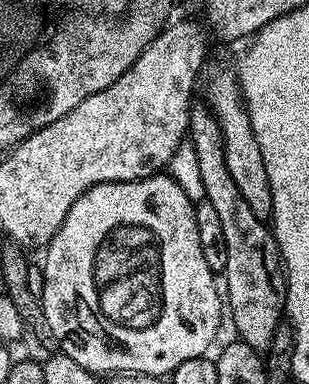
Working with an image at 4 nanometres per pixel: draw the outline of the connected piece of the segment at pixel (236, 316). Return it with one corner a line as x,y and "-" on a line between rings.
194,106
189,113
188,142
193,142
193,155
195,160
195,171
197,167
197,179
205,186
204,202
214,207
219,221
223,221
223,238
227,241
227,265
223,272
225,287
223,283
223,295
227,300
227,311
233,314
233,327
238,331
240,342
251,345
258,349
266,349
273,343
277,335
277,326
283,323
283,312
285,309
285,277
283,264
277,249
277,239
273,235
270,224
264,219
255,217
251,205
243,197
227,169
227,161
223,157
223,133
215,121
213,112
208,106

